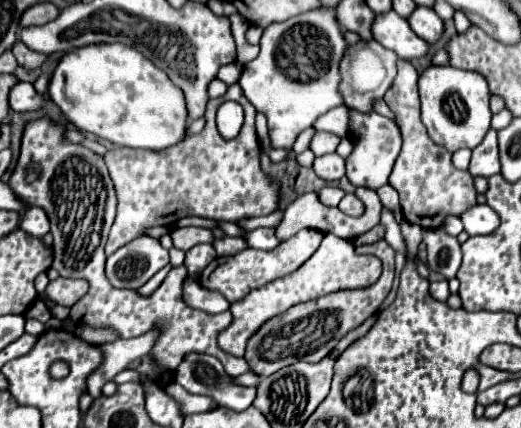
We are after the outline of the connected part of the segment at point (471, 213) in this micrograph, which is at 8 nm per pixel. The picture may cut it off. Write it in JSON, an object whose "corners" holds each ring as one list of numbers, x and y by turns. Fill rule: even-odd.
{"corners":[[476,204,474,208,466,210,462,216,462,224,464,224,464,230,470,234,470,236,476,236,476,234,492,234,498,226,500,226,500,218,494,210,490,210,486,204]]}

